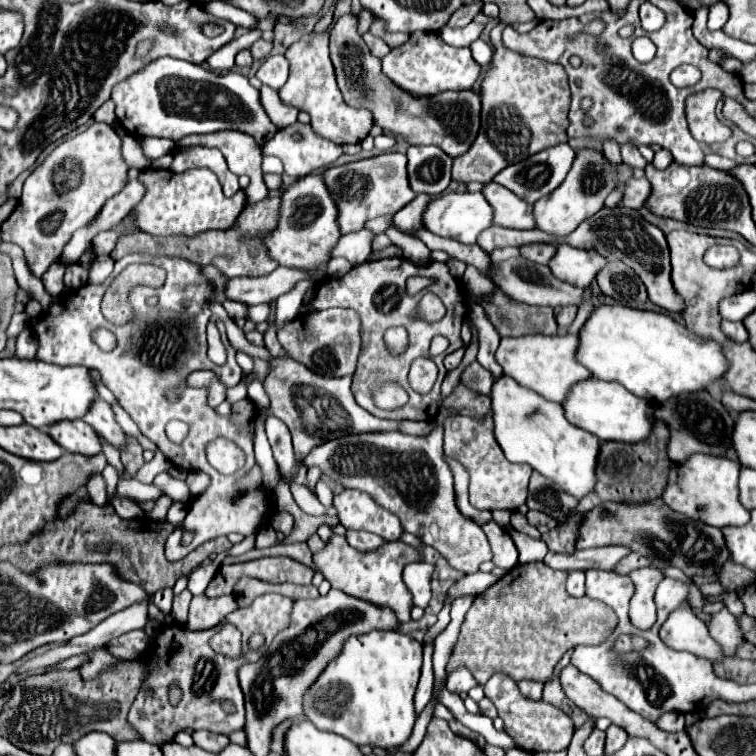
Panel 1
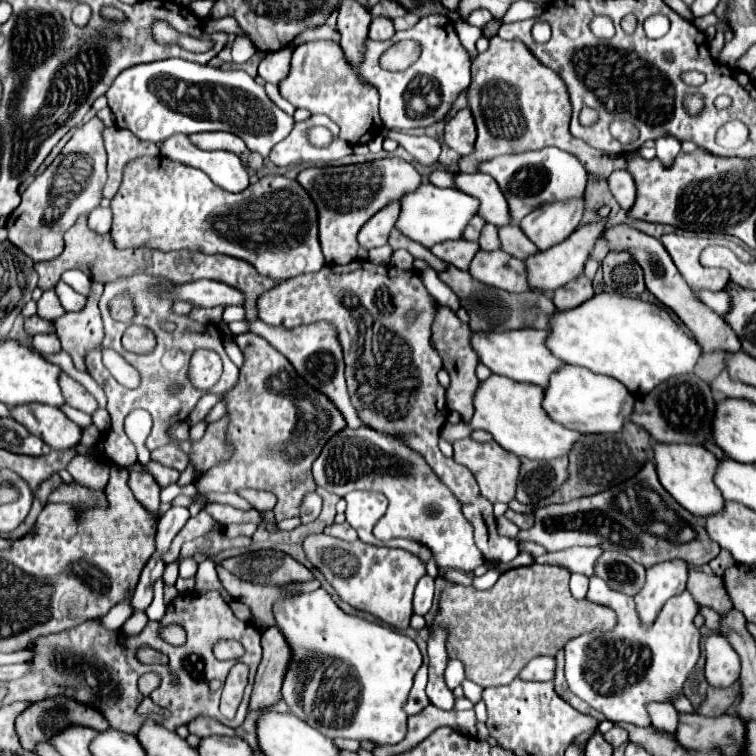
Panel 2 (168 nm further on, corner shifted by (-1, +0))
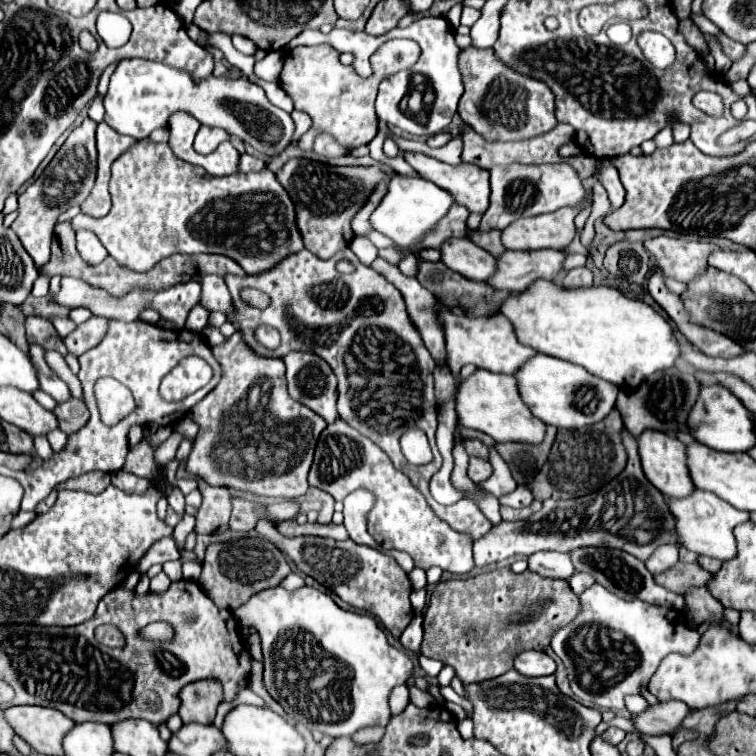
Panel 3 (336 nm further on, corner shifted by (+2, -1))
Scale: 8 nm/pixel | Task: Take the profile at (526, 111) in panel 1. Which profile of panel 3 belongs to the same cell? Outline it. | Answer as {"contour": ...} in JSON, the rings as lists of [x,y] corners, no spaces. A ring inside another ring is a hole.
{"contour":[[[461,49],[459,71],[463,77],[465,93],[459,101],[461,119],[471,125],[487,141],[515,141],[547,133],[557,125],[553,91],[541,81],[521,77],[509,67],[503,67],[493,49]]]}

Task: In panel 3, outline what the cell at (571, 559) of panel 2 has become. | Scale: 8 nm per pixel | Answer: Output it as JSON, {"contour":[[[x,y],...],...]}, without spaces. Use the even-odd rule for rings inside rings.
{"contour":[[[541,551],[541,553],[529,555],[527,563],[529,563],[529,571],[539,573],[541,577],[549,577],[549,579],[569,579],[575,573],[573,563],[569,561],[567,553]]]}

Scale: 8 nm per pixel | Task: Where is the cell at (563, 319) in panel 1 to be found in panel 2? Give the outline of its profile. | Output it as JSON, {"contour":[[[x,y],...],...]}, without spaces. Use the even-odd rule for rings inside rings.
{"contour":[[[582,274],[580,278],[572,280],[572,284],[566,284],[564,288],[558,288],[552,296],[552,302],[554,302],[556,310],[566,312],[566,310],[578,308],[582,302],[590,300],[592,296],[594,296],[592,282]]]}

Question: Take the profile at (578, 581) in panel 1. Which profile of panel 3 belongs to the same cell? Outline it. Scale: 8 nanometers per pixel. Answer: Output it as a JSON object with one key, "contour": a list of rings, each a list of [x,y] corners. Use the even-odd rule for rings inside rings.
{"contour":[[[575,573],[571,579],[569,579],[569,585],[571,589],[575,591],[575,595],[581,595],[585,589],[589,589],[591,585],[595,583],[595,577],[589,575],[589,573]]]}

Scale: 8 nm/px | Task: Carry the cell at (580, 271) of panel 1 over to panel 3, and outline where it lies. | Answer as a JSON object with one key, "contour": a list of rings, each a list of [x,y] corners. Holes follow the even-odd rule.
{"contour":[[[505,251],[497,255],[495,273],[489,277],[489,287],[519,293],[527,289],[535,279],[555,279],[561,271],[563,251]]]}

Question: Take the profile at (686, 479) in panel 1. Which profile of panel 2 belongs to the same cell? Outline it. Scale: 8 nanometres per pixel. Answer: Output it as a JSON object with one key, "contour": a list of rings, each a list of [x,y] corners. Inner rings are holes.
{"contour":[[[654,444],[654,460],[660,484],[666,492],[690,514],[698,518],[708,518],[712,514],[720,514],[724,510],[726,500],[722,498],[718,486],[714,484],[714,474],[718,468],[718,458],[700,446],[682,446],[668,448],[668,444]]]}

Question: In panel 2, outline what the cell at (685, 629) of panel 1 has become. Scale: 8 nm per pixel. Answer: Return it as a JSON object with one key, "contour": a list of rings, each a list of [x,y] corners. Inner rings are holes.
{"contour":[[[720,634],[706,636],[704,660],[704,674],[712,686],[730,686],[740,676],[740,656]]]}

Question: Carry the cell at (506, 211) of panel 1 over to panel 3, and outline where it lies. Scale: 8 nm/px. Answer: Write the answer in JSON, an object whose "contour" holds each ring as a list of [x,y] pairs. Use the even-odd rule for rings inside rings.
{"contour":[[[405,151],[403,159],[427,181],[433,181],[437,187],[445,189],[451,193],[451,197],[459,203],[465,205],[469,211],[475,213],[485,213],[485,209],[489,207],[489,171],[477,167],[477,165],[469,165],[469,163],[459,163],[459,165],[447,165],[441,163],[433,157],[427,157],[423,153],[415,153],[415,151]]]}

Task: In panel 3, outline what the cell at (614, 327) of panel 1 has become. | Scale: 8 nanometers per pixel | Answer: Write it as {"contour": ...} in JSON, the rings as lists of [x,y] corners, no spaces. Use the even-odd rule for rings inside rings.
{"contour":[[[533,281],[525,291],[507,297],[501,313],[513,323],[517,341],[557,359],[577,363],[589,373],[621,389],[641,385],[655,371],[669,369],[679,357],[671,325],[639,299],[629,299],[611,287],[565,289],[555,281]]]}

